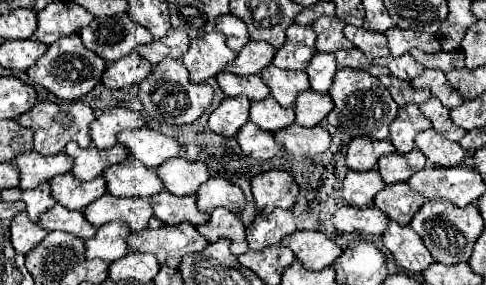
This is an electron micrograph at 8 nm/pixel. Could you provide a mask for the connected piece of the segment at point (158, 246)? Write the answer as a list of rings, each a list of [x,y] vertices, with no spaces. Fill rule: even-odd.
[[[191,223],[181,225],[161,225],[157,229],[145,229],[141,233],[129,235],[129,245],[133,251],[153,253],[161,265],[179,267],[183,255],[197,253],[207,245],[207,239]]]

